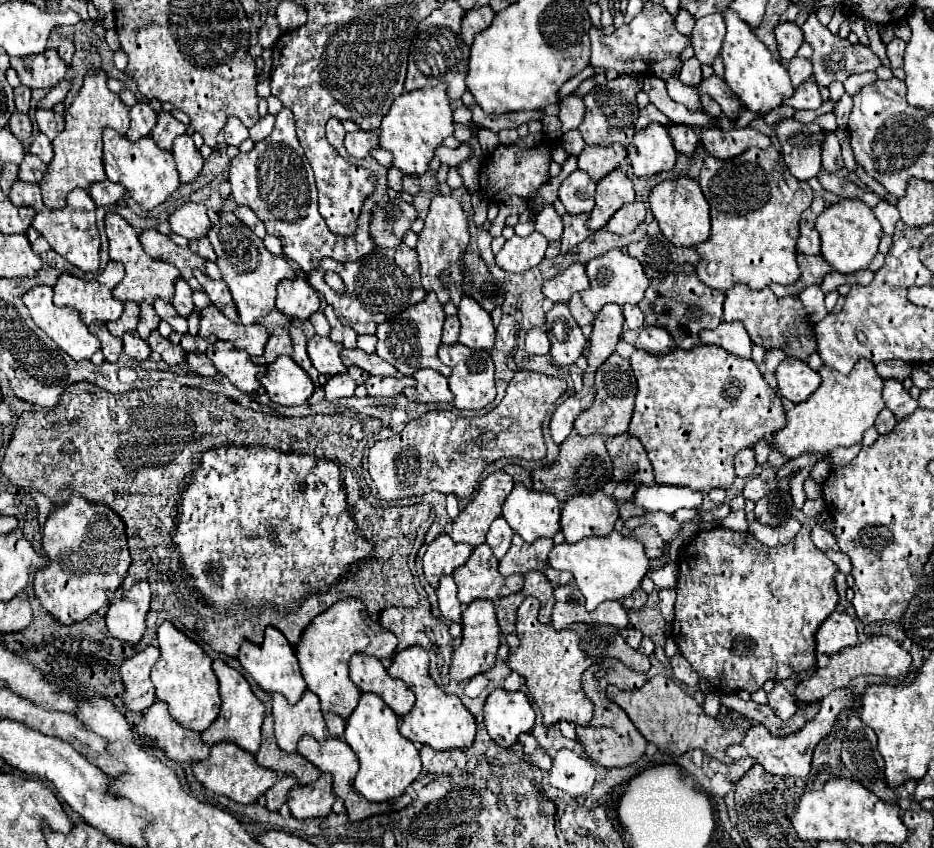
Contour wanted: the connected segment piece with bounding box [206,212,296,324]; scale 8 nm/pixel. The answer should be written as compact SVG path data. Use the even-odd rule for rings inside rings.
M220 212L218 214L218 222L212 222L206 238L210 240L218 260L216 266L222 272L222 282L226 282L238 318L242 324L254 324L258 322L258 318L266 316L276 302L276 284L280 280L286 278L294 278L294 266L288 264L286 258L282 256L274 256L272 252L268 252L262 244L262 240L258 236L254 236L254 232L242 224L232 212Z

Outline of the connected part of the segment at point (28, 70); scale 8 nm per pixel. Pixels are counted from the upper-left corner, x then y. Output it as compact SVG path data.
M48 48L42 54L32 54L26 58L10 58L10 66L18 72L22 84L30 88L56 86L68 70L54 48Z

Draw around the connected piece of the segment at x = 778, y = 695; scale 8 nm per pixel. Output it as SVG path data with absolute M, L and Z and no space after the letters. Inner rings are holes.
M776 682L774 690L768 694L768 706L770 706L770 708L776 712L776 716L782 718L782 720L788 720L788 718L798 710L794 696L792 696L780 682Z

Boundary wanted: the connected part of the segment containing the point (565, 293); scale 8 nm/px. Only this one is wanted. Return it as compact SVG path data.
M572 264L554 278L546 280L542 292L552 302L568 302L574 292L582 292L588 288L588 278L582 264Z

